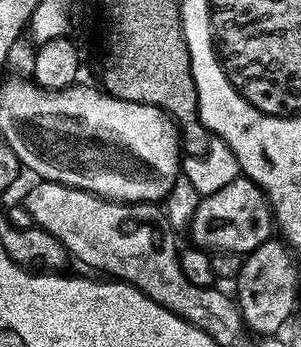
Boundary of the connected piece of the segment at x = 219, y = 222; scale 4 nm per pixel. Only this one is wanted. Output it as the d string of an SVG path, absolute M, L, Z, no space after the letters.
M239 175L231 179L227 187L219 187L219 191L200 198L187 233L193 236L194 246L206 251L244 255L255 251L255 247L267 243L274 236L273 209L265 198L265 192L250 177Z

